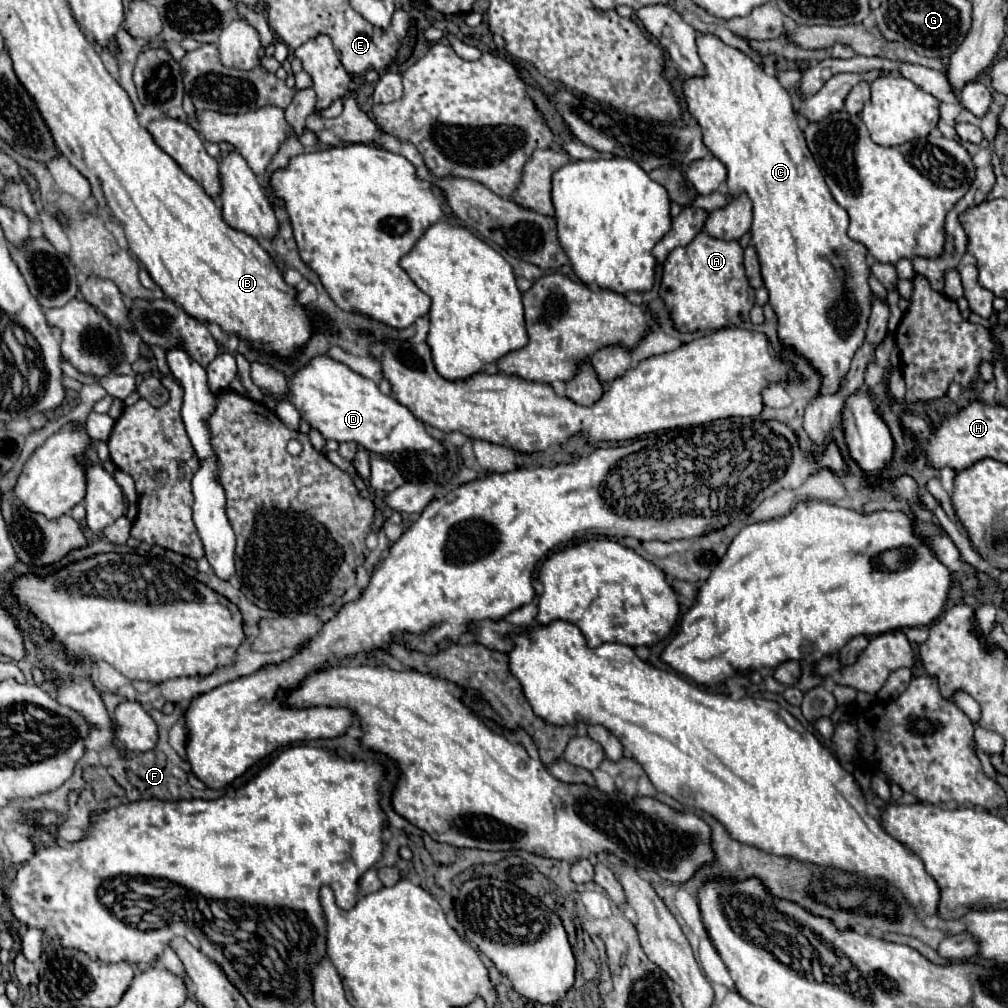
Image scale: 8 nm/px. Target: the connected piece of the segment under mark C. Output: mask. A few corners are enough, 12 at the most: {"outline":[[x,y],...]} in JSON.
{"outline":[[714,34],[684,96],[754,206],[778,338],[836,394],[864,344],[848,238],[776,76]]}

